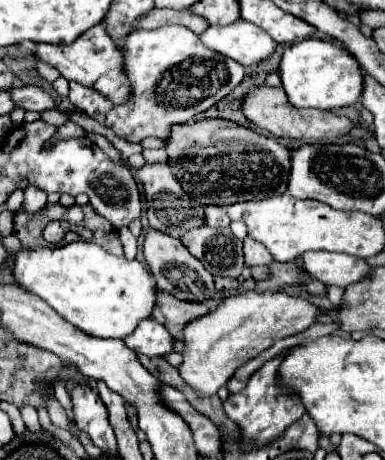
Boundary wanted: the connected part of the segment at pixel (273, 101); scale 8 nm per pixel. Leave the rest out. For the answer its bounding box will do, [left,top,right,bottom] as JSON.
[242,87,356,141]

